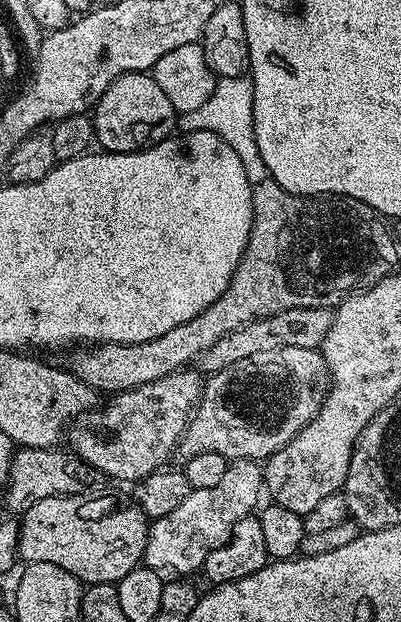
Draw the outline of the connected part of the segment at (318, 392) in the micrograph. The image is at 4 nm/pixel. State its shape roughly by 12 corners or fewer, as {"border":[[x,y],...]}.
{"border":[[268,349],[204,382],[179,440],[266,461],[319,412],[322,350]]}

